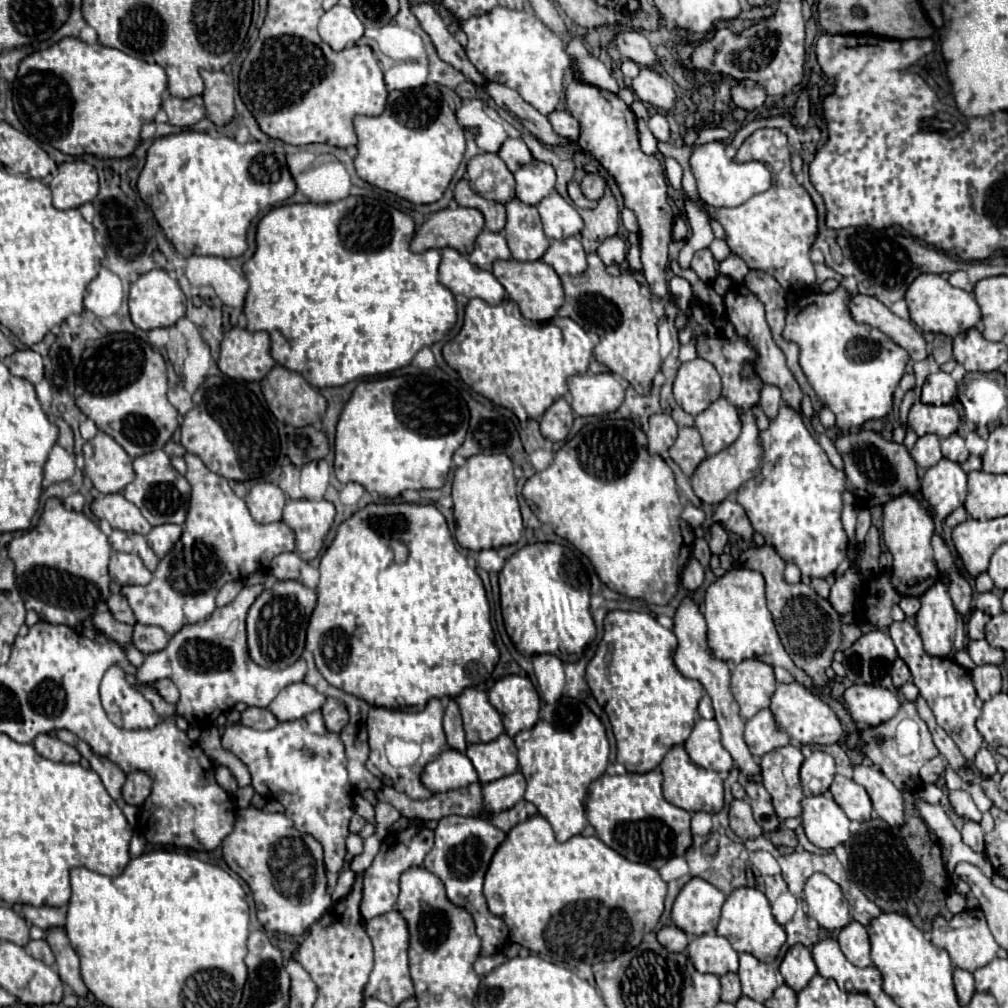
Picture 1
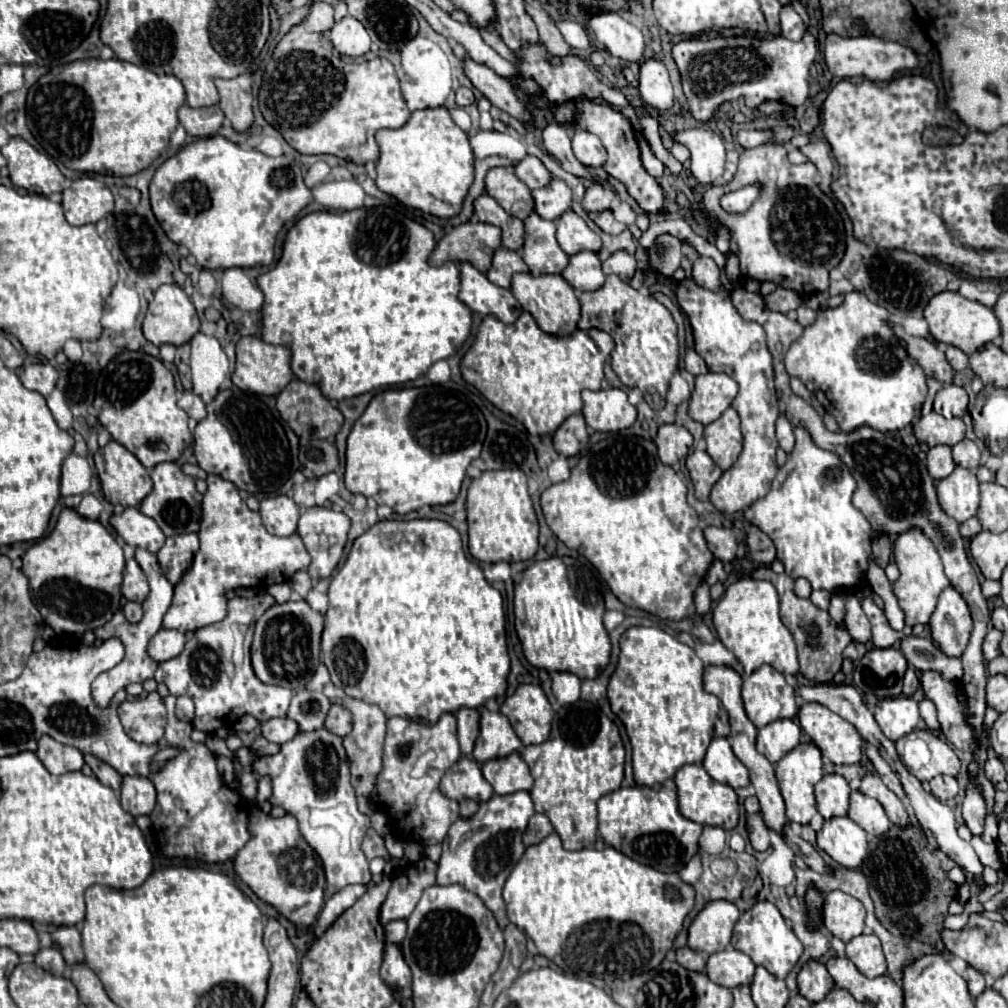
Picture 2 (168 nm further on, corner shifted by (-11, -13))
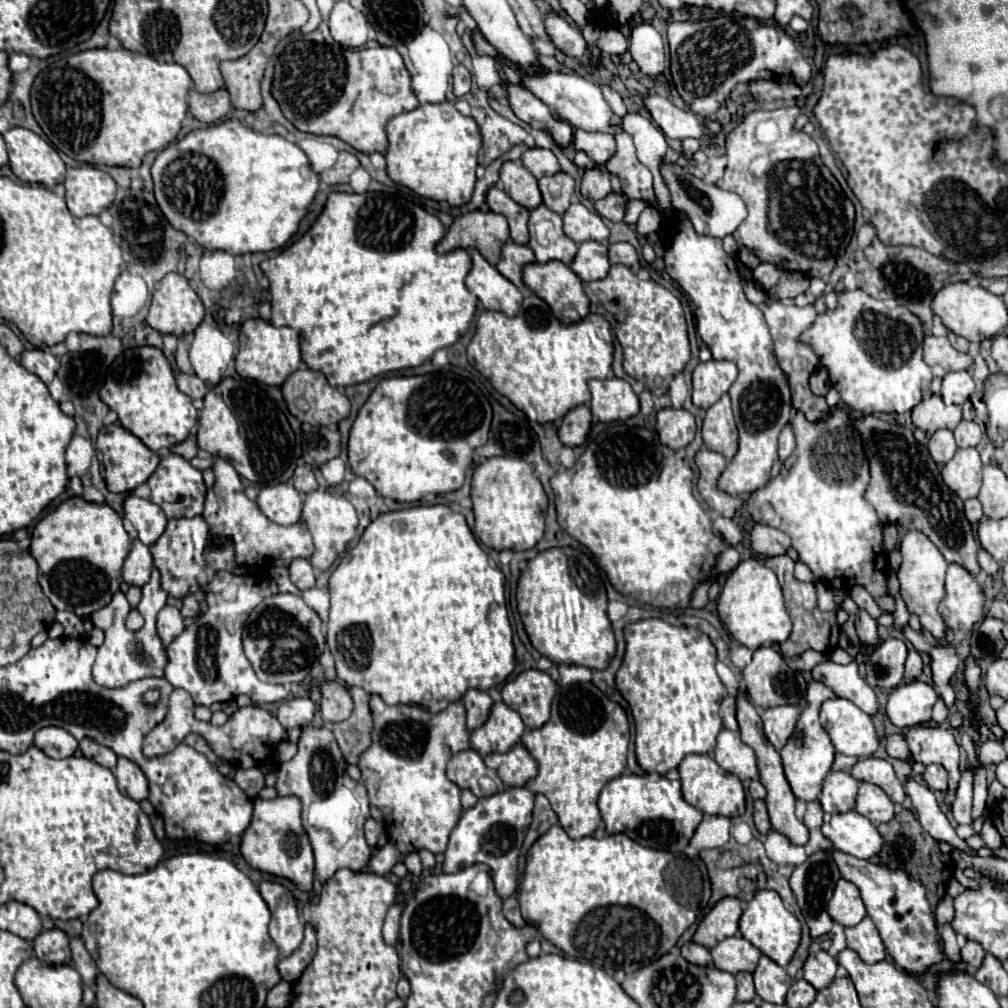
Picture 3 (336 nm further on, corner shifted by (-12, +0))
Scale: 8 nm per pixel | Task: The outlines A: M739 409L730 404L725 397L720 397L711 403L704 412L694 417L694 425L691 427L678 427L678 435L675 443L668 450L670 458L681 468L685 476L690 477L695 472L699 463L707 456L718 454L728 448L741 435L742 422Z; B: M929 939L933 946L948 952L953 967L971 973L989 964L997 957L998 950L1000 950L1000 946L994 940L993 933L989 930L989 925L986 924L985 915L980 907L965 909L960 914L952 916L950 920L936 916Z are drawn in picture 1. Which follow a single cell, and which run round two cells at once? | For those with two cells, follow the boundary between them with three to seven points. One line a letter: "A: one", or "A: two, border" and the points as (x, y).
A: two, border (693, 426), (700, 435), (701, 443), (708, 455)
B: one

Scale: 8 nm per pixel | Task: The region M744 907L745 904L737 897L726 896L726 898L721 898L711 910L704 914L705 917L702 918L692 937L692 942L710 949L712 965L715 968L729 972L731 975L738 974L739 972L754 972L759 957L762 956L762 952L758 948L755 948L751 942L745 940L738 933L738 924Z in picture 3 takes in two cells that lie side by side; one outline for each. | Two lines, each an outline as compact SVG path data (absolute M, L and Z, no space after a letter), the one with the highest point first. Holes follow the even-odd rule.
M726 896L717 901L715 906L706 912L701 923L693 934L692 942L713 949L719 942L735 936L739 929L739 920L745 904L739 898Z
M740 933L725 938L717 946L710 949L712 965L719 970L734 975L739 972L752 973L757 967L762 952L751 942L745 940Z

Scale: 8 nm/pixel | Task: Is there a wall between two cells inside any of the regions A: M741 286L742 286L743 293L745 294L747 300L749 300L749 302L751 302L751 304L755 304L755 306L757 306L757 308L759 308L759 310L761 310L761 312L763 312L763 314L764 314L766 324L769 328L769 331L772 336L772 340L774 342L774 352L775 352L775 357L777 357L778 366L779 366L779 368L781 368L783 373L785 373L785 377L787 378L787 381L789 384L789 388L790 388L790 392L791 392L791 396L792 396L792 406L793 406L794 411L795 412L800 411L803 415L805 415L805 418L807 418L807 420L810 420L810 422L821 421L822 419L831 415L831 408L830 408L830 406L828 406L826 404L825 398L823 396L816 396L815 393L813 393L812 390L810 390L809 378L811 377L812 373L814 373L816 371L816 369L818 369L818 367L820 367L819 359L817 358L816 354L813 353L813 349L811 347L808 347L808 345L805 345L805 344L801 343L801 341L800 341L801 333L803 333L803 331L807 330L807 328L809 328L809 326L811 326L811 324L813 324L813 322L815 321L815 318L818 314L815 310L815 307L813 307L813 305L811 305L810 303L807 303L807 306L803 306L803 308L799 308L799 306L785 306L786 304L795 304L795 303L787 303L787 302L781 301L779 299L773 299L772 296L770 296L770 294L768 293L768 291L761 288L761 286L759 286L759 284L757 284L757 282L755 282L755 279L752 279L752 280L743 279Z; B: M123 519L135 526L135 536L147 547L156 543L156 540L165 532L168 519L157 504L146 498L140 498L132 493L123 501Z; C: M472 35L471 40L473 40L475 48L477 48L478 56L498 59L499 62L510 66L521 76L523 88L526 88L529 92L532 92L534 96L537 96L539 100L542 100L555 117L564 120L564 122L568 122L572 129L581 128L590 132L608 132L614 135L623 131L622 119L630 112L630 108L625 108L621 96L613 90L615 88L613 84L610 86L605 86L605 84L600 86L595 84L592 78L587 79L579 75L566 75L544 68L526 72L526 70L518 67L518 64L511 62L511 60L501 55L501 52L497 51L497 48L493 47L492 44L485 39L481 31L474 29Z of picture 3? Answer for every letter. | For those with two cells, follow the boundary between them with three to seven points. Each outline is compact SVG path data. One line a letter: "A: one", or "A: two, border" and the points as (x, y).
A: one
B: one
C: two, border (600, 86), (606, 104), (622, 118)

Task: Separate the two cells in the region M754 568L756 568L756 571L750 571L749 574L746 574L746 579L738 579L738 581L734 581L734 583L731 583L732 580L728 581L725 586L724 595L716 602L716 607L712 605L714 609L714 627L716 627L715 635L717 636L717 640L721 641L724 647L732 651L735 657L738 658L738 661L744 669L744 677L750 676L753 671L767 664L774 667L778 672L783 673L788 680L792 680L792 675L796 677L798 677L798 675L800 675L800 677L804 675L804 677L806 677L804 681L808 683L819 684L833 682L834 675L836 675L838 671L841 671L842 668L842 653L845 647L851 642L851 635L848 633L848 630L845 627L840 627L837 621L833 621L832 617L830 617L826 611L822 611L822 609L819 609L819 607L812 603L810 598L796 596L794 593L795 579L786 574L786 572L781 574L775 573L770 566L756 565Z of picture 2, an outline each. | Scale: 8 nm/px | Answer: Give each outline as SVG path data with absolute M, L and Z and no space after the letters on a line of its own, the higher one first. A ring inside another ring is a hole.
M756 565L756 571L750 571L753 579L770 581L776 587L779 595L779 615L784 626L790 630L797 648L799 675L806 677L804 681L813 684L833 682L833 677L841 671L842 653L851 642L851 635L845 627L840 627L837 621L826 612L819 609L810 598L801 598L794 593L795 579L786 572L778 574L770 566Z
M746 574L746 579L731 582L726 583L724 595L716 602L716 607L712 605L717 640L738 658L744 677L765 664L783 673L788 680L792 680L792 675L798 677L797 648L792 633L780 619L776 587L770 581L753 579L750 574Z

